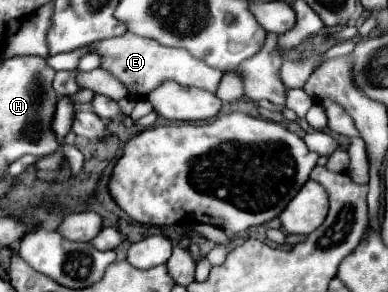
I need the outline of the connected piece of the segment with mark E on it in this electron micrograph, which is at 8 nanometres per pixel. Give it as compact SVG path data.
M132 33L96 41L96 43L88 45L88 49L90 49L90 53L100 55L100 59L102 59L100 67L106 69L108 73L112 73L118 81L122 81L128 89L128 95L138 95L138 97L146 97L154 87L158 87L160 83L164 83L168 79L172 79L184 87L200 87L200 89L214 93L224 75L220 69L208 67L204 61L192 57L184 49L164 47L152 39L144 39L144 37L138 37Z

